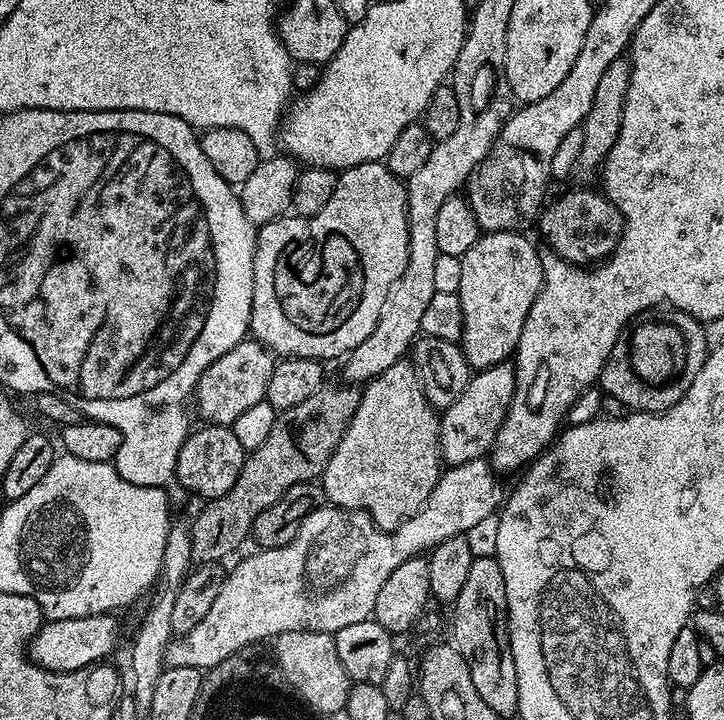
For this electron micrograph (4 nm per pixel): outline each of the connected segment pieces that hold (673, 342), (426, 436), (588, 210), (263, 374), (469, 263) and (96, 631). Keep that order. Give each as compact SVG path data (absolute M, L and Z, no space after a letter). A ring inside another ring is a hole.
M649 310L636 317L621 332L618 343L626 348L630 372L644 384L644 390L666 390L668 382L682 382L688 350L692 348L692 332L680 326L675 310Z
M405 358L394 362L390 370L382 370L382 374L363 385L358 410L354 410L354 418L350 418L330 462L324 468L324 499L338 508L366 512L382 531L392 532L424 508L441 471L440 417L426 398L415 364Z
M580 186L577 189L577 192L568 192L565 196L558 197L553 204L551 201L540 212L538 225L540 224L541 234L548 239L547 247L555 252L556 255L571 264L596 266L607 260L618 246L620 236L624 233L624 219L618 210L618 206L614 206L614 202L610 202L610 198L604 195L603 191L596 190L596 192L591 192L593 189L588 186Z
M245 338L234 346L234 350L226 350L222 358L218 358L200 376L194 393L194 412L201 416L205 425L223 424L230 426L250 406L258 406L265 400L266 386L270 386L270 374L274 363L273 353L269 352L258 341Z
M523 231L484 232L478 238L478 242L474 242L474 246L470 246L470 250L466 250L466 254L460 257L460 261L462 262L462 286L458 295L462 302L462 322L464 323L464 329L458 343L464 349L464 357L469 369L479 370L489 368L495 364L503 364L515 353L518 346L518 338L522 338L522 326L526 326L526 314L530 314L530 306L534 306L534 298L538 298L540 287L544 285L544 271L542 270L542 262L540 261L542 255L541 249L536 249L524 235Z
M115 615L87 616L86 618L66 618L65 620L48 620L36 631L36 637L28 645L26 652L33 664L45 668L48 672L73 672L86 668L89 664L99 664L109 659L108 655L116 648L116 639L120 636L120 624Z

